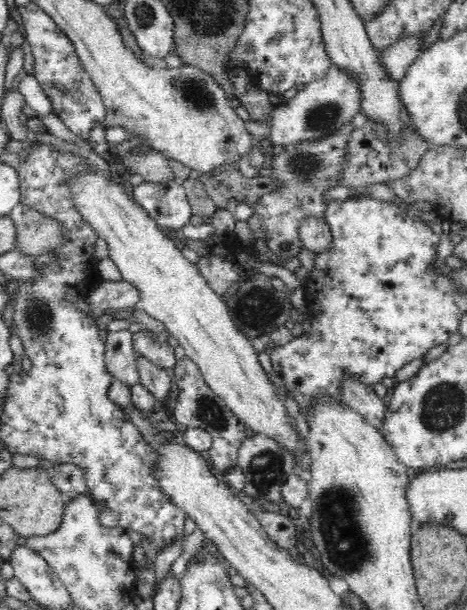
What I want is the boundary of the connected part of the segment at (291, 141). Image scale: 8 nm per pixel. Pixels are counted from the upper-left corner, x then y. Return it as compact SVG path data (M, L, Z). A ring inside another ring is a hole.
M337 64L329 66L323 78L309 82L308 85L290 94L287 101L272 108L270 117L270 136L268 143L275 149L300 144L301 142L317 142L335 132L339 132L345 124L362 111L363 89L361 81L349 70Z

